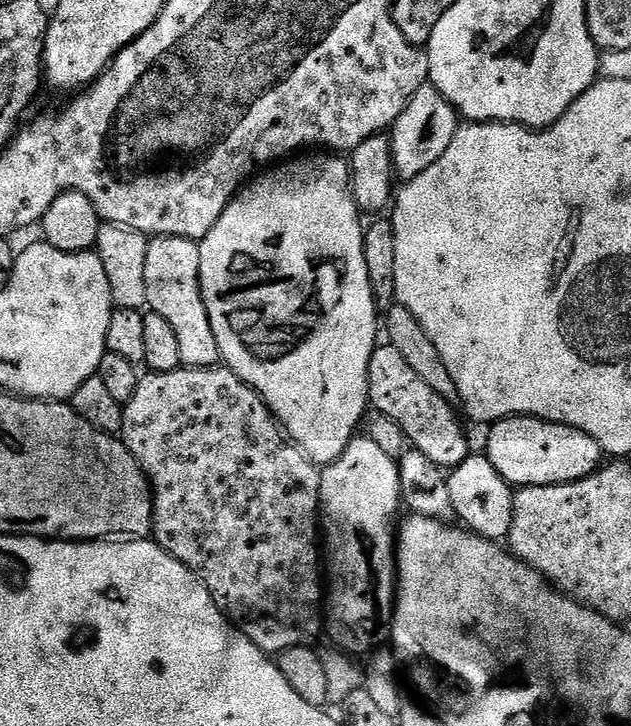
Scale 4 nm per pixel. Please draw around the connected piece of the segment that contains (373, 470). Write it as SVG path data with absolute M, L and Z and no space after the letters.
M353 438L349 440L346 450L330 464L323 465L320 474L320 519L322 525L322 540L326 545L326 636L337 649L349 654L368 652L379 649L380 643L389 639L392 630L392 609L396 603L396 537L398 535L398 519L396 515L402 512L402 493L400 490L400 465L393 457L388 456L376 445L366 438Z

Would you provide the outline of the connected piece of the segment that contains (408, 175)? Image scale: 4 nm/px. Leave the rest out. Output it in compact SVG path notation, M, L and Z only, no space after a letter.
M431 82L424 84L406 102L406 110L398 114L398 118L391 126L390 139L392 141L392 167L401 181L407 182L418 178L418 174L425 172L442 154L446 154L446 146L454 138L454 134L462 127L461 117L451 102L433 86Z

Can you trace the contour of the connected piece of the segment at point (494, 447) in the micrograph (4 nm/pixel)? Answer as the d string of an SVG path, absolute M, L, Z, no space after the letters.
M507 416L491 425L487 432L488 460L504 481L517 489L581 480L602 464L600 447L590 434L565 424L539 420L537 416Z

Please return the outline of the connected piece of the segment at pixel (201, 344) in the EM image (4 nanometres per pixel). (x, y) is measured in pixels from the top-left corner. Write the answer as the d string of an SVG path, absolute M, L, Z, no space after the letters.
M177 236L149 239L146 250L146 305L174 329L183 367L214 368L221 363L218 342L214 339L214 329L210 327L210 314L206 314L206 302L200 289L200 245L197 241Z

